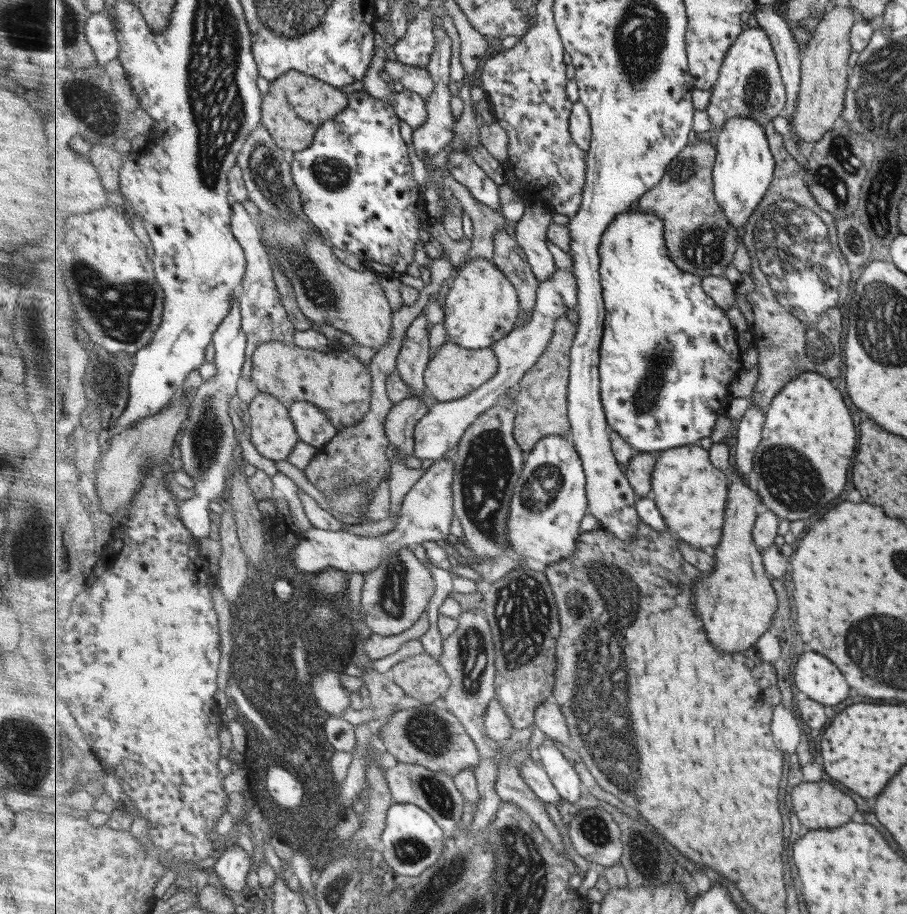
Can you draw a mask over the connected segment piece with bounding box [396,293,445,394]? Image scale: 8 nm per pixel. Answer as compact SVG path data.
M437 293L434 294L435 299L429 302L423 313L413 321L413 324L407 331L405 340L403 340L402 349L397 359L397 368L403 380L416 392L424 392L427 394L428 386L424 381L424 376L431 357L431 344L429 344L429 329L433 324L445 321L445 310L439 306L437 302Z

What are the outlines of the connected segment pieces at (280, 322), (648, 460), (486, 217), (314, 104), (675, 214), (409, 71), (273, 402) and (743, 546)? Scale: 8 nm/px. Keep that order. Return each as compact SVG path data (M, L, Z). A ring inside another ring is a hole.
M232 200L233 216L232 228L233 235L239 240L241 247L244 248L246 259L249 264L246 268L242 288L239 290L239 306L241 308L243 330L248 336L248 345L246 346L246 361L242 376L248 382L252 380L253 355L258 346L269 341L283 341L286 343L294 342L296 328L291 324L285 306L281 302L282 294L278 289L270 254L265 250L261 242L262 234L259 225L255 219L250 216L248 211L241 203Z
M637 453L627 464L626 474L640 498L651 495L658 454Z
M445 168L436 169L434 171L431 171L430 173L431 173L431 181L433 184L435 185L441 184L441 186L445 186L445 188L453 190L453 194L455 194L455 199L461 202L461 208L463 208L464 214L466 214L471 221L473 233L472 233L472 239L470 240L471 241L470 249L467 251L466 256L464 256L464 262L461 262L458 266L458 269L454 271L453 278L456 278L458 276L459 268L461 268L465 263L468 263L470 260L473 260L474 258L483 257L489 259L490 261L493 260L495 254L495 235L497 235L499 231L503 231L503 229L505 228L505 226L507 226L507 223L509 221L505 219L505 216L503 216L503 212L497 212L497 210L493 210L493 208L489 208L477 202L464 186L460 185L452 178L447 169Z
M289 71L269 84L269 90L264 94L262 125L276 140L279 148L295 154L308 149L313 144L316 132L325 122L343 112L348 104L348 95L336 86L304 72Z
M696 139L689 143L659 185L649 189L635 204L639 212L657 214L664 220L665 244L670 257L681 270L701 275L701 278L724 276L727 266L733 265L740 241L739 232L733 228L715 198L713 172L717 153L717 147L705 140Z
M385 60L384 70L389 80L399 81L404 89L420 94L426 101L435 90L435 81L427 68L403 64L398 60Z
M265 392L249 402L250 438L258 452L273 462L288 460L300 441L290 407Z
M737 468L728 475L731 483L724 538L712 551L716 568L700 578L700 582L694 586L694 594L705 630L709 630L709 638L713 638L713 642L717 642L717 646L721 646L725 652L741 652L751 648L772 626L771 620L779 608L779 600L771 580L767 578L764 555L754 537L754 528L760 517L757 508L761 503L765 505L764 500L758 491L749 486Z

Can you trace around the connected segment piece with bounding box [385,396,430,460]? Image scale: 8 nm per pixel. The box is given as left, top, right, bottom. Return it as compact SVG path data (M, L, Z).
M421 397L406 398L389 411L385 423L391 445L395 447L394 459L415 455L415 429L417 423L430 411Z

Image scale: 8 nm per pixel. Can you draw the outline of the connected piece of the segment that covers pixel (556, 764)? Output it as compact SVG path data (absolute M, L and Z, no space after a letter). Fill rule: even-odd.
M547 737L537 748L537 761L545 767L562 798L567 798L569 802L579 800L579 796L581 796L581 778L579 778L577 770L563 756L563 752Z

